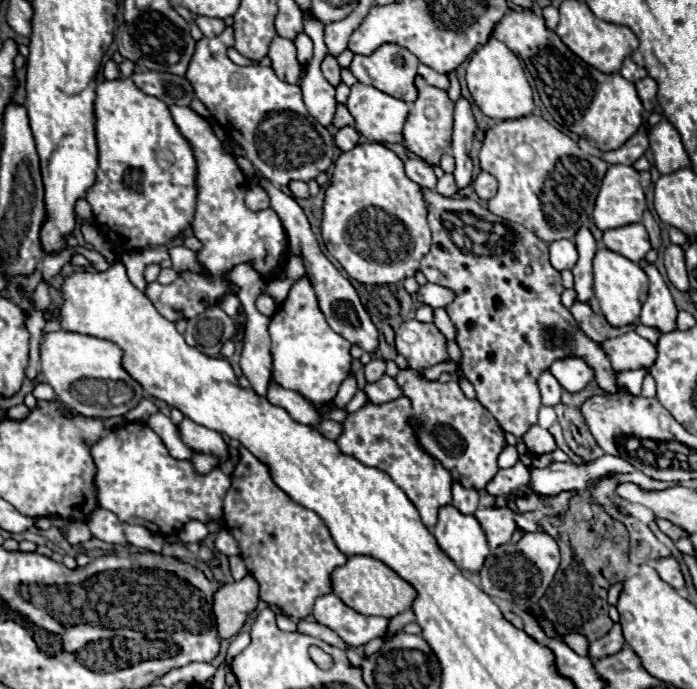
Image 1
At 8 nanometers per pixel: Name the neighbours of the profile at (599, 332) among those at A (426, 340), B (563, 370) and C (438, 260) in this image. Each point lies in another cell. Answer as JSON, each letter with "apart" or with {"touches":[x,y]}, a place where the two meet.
{"A":"apart","B":"apart","C":{"touches":[581,329]}}

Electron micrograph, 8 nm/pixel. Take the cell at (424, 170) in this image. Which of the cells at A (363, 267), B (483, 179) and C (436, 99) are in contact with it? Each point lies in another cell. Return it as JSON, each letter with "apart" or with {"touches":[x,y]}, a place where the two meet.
{"A":{"touches":[411,179]},"B":"apart","C":{"touches":[424,160]}}

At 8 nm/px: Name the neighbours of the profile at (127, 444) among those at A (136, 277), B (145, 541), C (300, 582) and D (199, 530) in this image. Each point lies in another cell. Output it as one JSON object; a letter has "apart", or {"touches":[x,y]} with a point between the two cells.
{"A":"apart","B":{"touches":[145,527]},"C":{"touches":[223,501]},"D":{"touches":[190,520]}}

